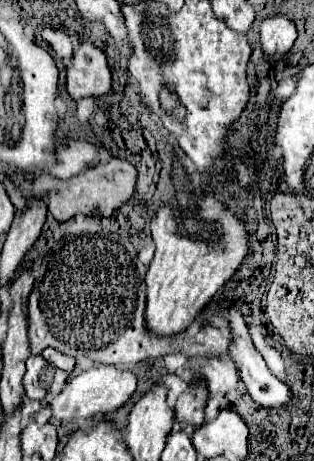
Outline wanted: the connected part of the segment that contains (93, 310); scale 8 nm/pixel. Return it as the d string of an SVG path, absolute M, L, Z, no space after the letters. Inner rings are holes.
M115 212L115 216L113 218L99 218L99 216L93 216L93 218L85 218L83 220L83 216L77 216L77 218L71 218L71 220L67 220L67 222L55 222L55 220L51 220L53 224L47 224L49 228L43 232L43 236L41 236L41 242L37 244L37 250L35 250L35 254L33 256L39 256L37 260L41 260L41 278L35 282L35 286L33 286L33 292L31 292L31 296L29 296L29 338L31 338L31 352L33 354L41 354L41 350L43 348L47 348L47 346L51 346L51 348L55 348L55 350L59 350L59 352L63 352L63 354L67 354L67 356L73 356L73 358L77 358L79 354L83 354L83 356L87 356L87 358L91 358L93 362L101 362L101 364L117 364L117 366L133 366L133 364L137 364L137 362L141 362L143 358L151 358L151 356L165 356L165 354L171 354L171 352L183 352L183 354L187 354L187 356L195 356L195 354L201 354L201 356L205 356L205 358L223 358L223 356L229 356L229 346L231 346L231 338L227 338L227 336L223 336L217 328L201 328L197 334L195 334L195 338L189 338L187 334L181 334L181 344L177 346L177 348L173 348L171 346L171 338L155 338L155 336L151 336L151 334L147 334L147 330L145 330L145 320L143 320L143 310L145 310L145 282L143 282L143 278L145 278L145 266L137 260L137 250L135 250L135 246L129 242L129 238L127 238L127 234L123 232L123 226L121 226L121 216L119 216L119 212ZM119 250L127 250L129 252L129 256L131 256L131 262L135 262L135 264L117 264L117 256L123 256L123 254L119 254Z

